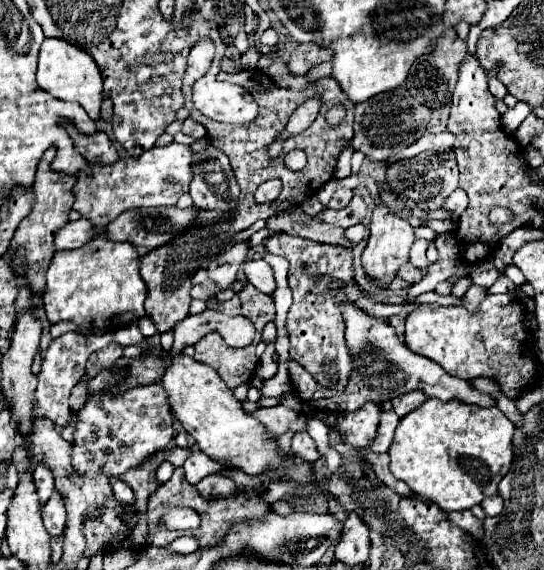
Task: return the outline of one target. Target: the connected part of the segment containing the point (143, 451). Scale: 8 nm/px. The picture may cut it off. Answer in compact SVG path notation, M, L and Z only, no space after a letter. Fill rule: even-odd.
M161 383L139 385L123 395L91 395L77 413L71 465L79 475L121 479L129 469L141 467L151 455L167 449L173 437L173 413Z

